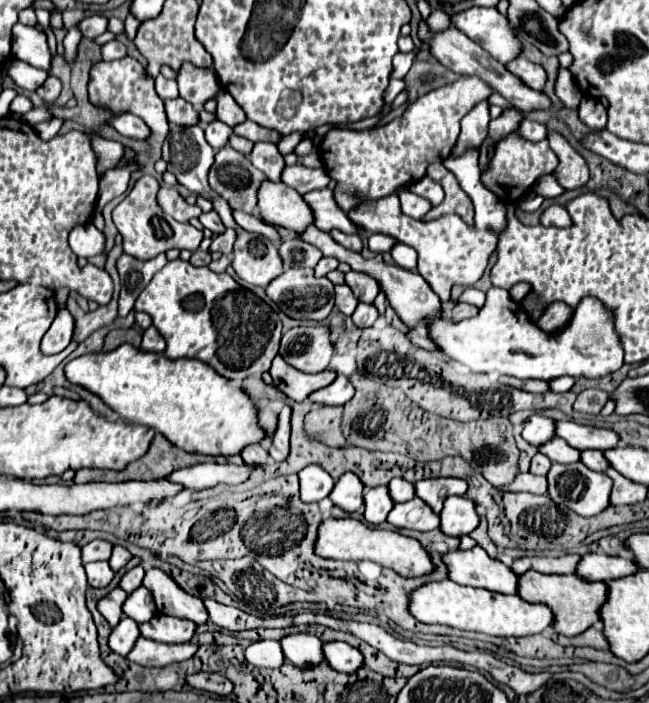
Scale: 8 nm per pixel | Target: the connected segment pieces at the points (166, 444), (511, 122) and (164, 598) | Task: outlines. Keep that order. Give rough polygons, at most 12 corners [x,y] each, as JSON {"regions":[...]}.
{"regions":[[[160,433],[124,471],[80,469],[74,483],[164,479],[182,467],[242,457],[186,453]],[[504,109],[488,125],[488,137],[500,141],[510,135],[524,115]],[[160,569],[146,571],[144,587],[160,613],[202,625],[202,599],[178,589]]]}

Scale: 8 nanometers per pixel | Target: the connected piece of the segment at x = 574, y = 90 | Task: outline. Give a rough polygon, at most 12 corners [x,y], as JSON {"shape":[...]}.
{"shape":[[558,69],[554,91],[564,107],[576,109],[582,93],[568,69]]}

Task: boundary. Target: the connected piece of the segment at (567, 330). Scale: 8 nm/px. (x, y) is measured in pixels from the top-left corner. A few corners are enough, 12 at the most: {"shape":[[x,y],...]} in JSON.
{"shape":[[506,289],[430,339],[474,373],[596,379],[624,365],[614,313],[584,297],[546,333]]}

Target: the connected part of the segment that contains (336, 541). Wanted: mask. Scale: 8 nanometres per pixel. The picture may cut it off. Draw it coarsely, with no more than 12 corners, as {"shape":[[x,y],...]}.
{"shape":[[324,519],[314,553],[370,559],[402,577],[434,569],[420,541],[370,529]]}

